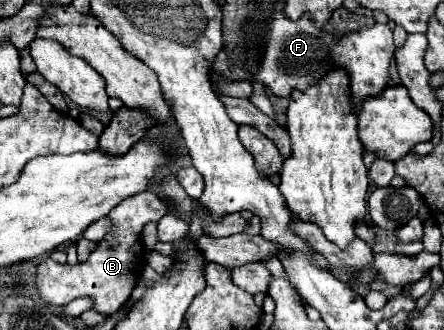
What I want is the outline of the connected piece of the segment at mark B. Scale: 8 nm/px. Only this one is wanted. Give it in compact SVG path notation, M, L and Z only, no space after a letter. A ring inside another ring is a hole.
M146 190L122 200L122 204L118 204L108 214L108 220L112 224L110 232L98 242L98 248L90 254L86 262L70 266L70 264L58 264L52 258L46 258L38 266L36 280L38 280L42 302L52 306L64 306L76 298L92 296L94 310L104 314L118 312L120 306L130 298L136 282L140 280L146 268L146 248L142 244L142 228L148 222L158 222L168 212L170 212L170 202L156 192Z

